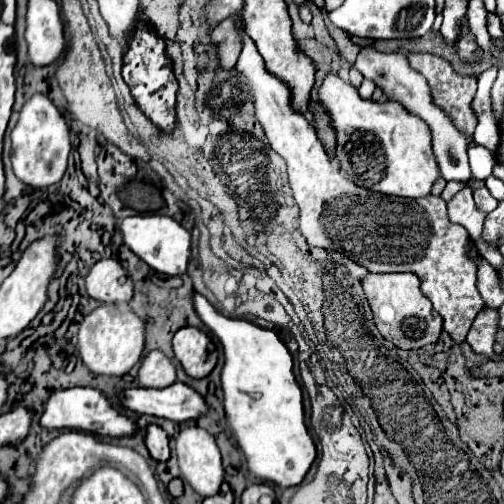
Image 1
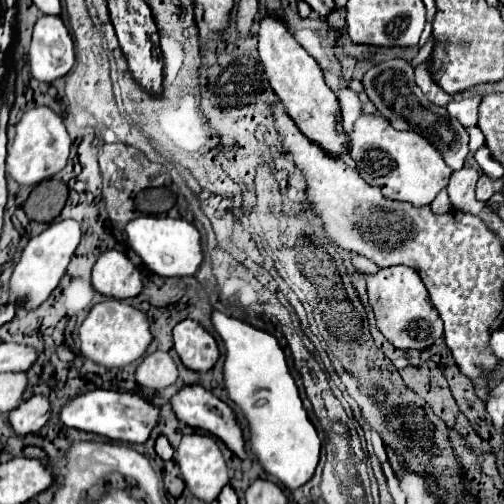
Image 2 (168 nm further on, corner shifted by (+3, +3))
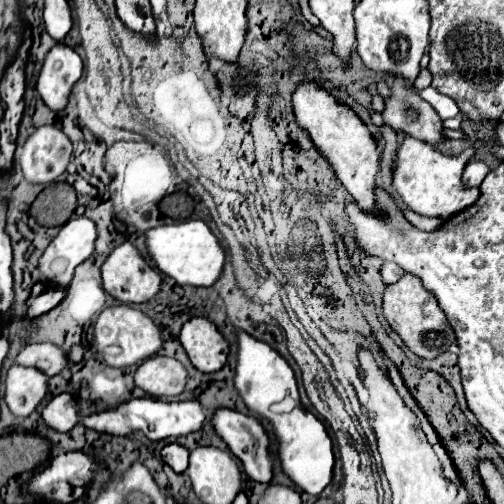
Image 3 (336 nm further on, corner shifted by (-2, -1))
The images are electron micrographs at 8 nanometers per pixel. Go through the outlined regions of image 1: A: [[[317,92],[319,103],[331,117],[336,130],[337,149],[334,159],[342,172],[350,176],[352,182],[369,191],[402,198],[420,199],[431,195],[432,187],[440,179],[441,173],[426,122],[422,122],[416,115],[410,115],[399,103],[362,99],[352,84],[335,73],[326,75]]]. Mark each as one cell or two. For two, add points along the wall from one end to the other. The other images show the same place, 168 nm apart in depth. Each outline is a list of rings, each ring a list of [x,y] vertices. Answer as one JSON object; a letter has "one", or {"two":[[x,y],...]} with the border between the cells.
{"A":"one"}

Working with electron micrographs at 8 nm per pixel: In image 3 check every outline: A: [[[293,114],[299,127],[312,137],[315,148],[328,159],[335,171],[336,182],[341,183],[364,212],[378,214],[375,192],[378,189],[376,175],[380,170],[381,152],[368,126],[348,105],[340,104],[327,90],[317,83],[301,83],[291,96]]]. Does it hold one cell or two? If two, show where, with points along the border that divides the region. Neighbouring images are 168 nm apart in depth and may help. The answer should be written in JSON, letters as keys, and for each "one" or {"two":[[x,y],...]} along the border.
{"A":"one"}

